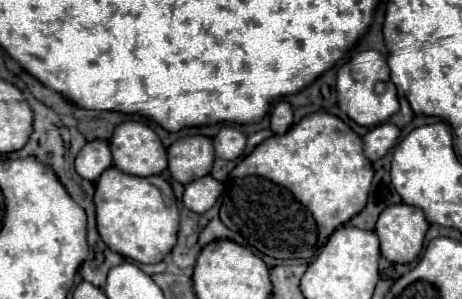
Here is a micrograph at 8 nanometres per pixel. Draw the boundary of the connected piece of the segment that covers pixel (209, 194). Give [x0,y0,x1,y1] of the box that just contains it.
[183,175,223,213]

